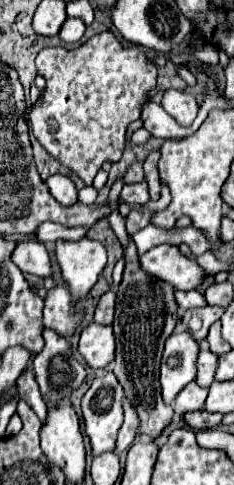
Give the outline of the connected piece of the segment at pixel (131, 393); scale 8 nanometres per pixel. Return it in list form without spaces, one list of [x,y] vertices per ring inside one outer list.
[[[129,242],[129,248],[125,250],[125,278],[121,280],[117,288],[117,304],[115,304],[115,340],[117,340],[117,352],[115,352],[115,376],[121,382],[125,396],[135,404],[135,410],[141,418],[139,432],[149,436],[151,440],[157,440],[163,430],[173,420],[173,408],[167,406],[161,398],[161,384],[159,384],[159,364],[163,354],[163,344],[175,330],[179,316],[179,306],[173,296],[173,286],[147,274],[139,264],[137,246]]]

